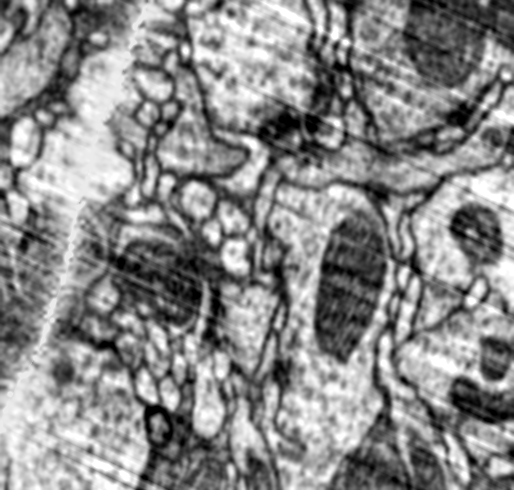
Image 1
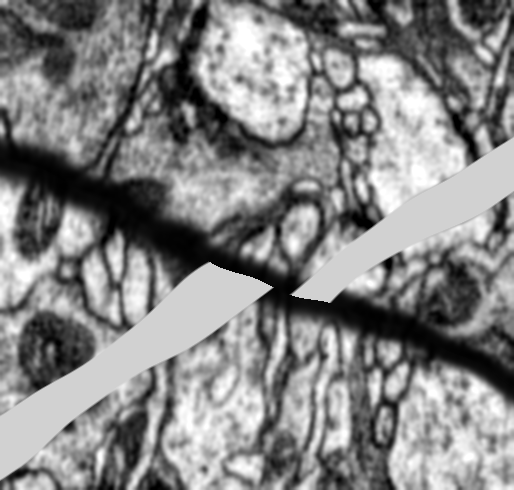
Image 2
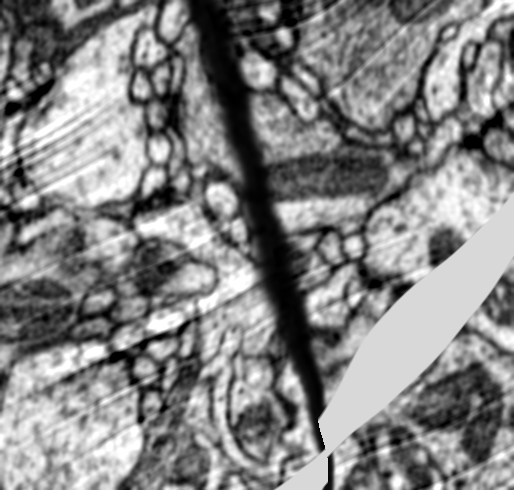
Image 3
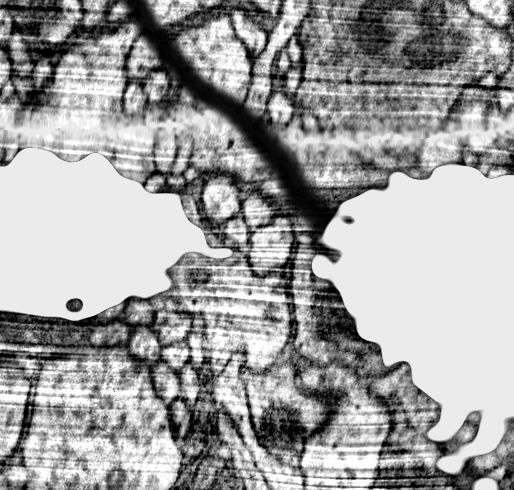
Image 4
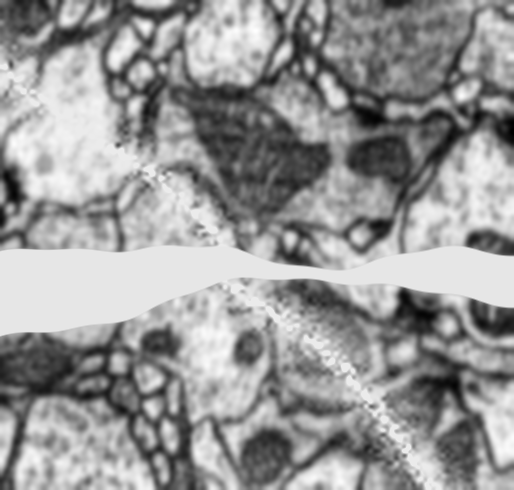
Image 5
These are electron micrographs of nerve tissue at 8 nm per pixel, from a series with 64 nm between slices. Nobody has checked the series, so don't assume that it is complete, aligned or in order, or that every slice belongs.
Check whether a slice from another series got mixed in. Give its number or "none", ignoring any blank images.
none

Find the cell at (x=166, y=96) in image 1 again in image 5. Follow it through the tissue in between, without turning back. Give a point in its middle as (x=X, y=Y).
(x=126, y=45)

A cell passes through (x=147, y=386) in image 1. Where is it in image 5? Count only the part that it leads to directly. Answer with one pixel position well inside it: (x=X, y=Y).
(x=145, y=433)

